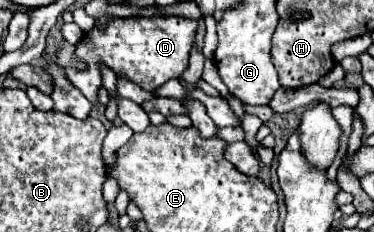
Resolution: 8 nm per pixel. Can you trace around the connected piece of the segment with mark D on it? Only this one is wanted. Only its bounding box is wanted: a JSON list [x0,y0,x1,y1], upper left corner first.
[64,16,196,104]

